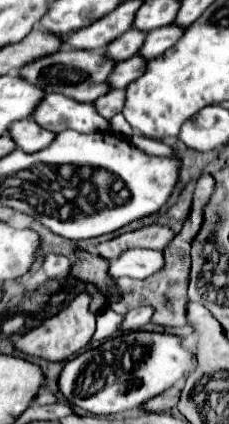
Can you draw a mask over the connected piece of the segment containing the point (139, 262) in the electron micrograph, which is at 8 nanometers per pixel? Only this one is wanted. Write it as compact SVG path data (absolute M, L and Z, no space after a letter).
M129 249L119 259L111 261L109 273L113 279L131 277L145 279L163 269L163 253L151 249Z

